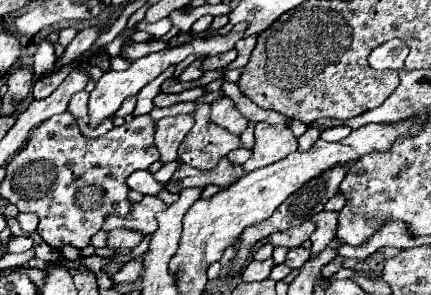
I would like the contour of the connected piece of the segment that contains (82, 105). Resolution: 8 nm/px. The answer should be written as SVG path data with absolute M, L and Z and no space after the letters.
M82 90L78 94L74 94L70 98L70 104L68 104L68 110L74 114L74 118L78 120L78 128L84 136L90 136L90 138L98 138L102 134L106 134L108 130L114 128L112 120L102 120L102 124L98 128L90 128L88 124L88 92Z

